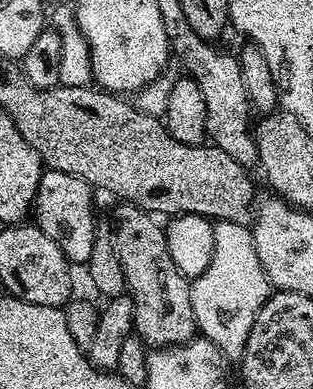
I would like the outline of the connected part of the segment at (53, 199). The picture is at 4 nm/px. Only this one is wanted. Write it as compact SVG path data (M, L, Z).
M44 171L41 182L37 186L35 195L35 206L33 209L34 223L57 246L61 246L61 254L72 265L86 265L89 254L93 254L93 234L95 233L95 204L91 201L93 189L91 185L84 182L81 178L73 178L73 174L64 172Z

